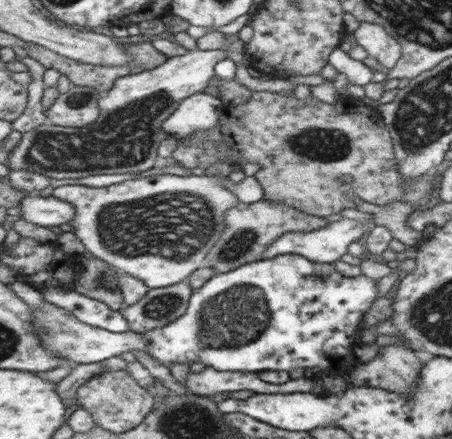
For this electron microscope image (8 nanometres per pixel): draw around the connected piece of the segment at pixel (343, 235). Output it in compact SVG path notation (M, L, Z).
M370 213L369 215L370 216L368 216L367 220L364 222L342 218L338 221L330 222L328 226L322 226L322 228L319 228L318 230L312 230L310 232L292 231L291 233L284 233L283 236L278 237L276 240L272 241L272 244L268 245L268 248L264 250L264 254L260 257L260 260L289 254L300 255L304 258L320 263L333 263L335 260L339 260L342 254L349 252L349 246L362 236L362 233L367 228L367 224L372 224L374 216Z

